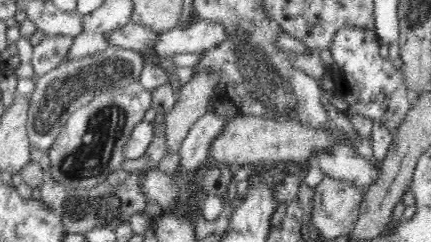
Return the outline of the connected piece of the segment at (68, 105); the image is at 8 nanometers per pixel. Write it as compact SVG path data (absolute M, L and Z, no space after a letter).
M111 46L108 50L92 56L61 62L51 71L36 77L35 90L29 95L30 108L26 119L31 145L40 150L49 149L74 109L84 106L89 103L90 98L102 95L108 90L139 81L140 73L144 69L143 61L139 51Z

